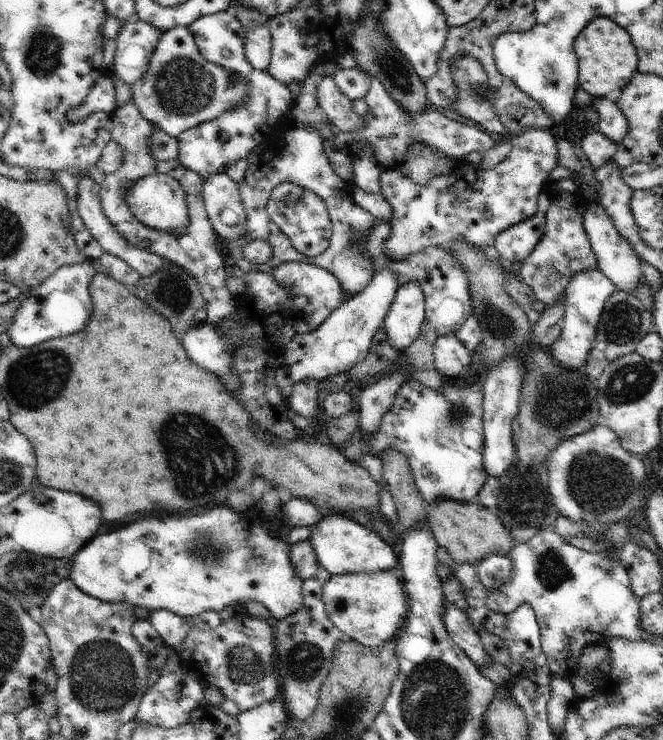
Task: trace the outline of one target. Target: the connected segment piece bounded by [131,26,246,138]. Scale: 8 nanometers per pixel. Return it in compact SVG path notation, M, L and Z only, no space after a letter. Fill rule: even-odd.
M176 26L162 34L162 38L158 40L158 45L154 50L151 62L146 74L131 86L132 97L136 108L140 110L140 116L150 120L154 125L164 130L168 136L177 138L186 130L190 130L204 122L215 120L218 116L222 116L224 112L232 110L238 106L238 102L242 102L246 98L246 84L237 82L234 84L230 80L228 70L224 70L218 64L212 64L205 56L200 53L194 36L190 32L189 27Z

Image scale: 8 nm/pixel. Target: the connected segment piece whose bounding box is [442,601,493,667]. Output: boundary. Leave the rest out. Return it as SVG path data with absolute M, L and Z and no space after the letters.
M448 601L444 608L446 608L446 612L444 612L442 620L444 620L446 632L454 644L474 662L476 667L488 666L493 662L492 658L488 656L488 652L484 650L480 636L474 630L465 611Z

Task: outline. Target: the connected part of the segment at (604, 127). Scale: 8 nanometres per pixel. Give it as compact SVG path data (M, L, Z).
M606 97L593 98L590 107L594 108L600 117L597 130L606 138L610 138L610 142L616 142L618 146L626 138L626 132L628 132L628 122L620 108Z

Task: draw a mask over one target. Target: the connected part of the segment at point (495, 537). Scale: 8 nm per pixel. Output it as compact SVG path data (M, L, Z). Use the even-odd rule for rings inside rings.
M440 500L426 505L427 522L434 534L434 540L440 547L446 548L457 567L462 564L476 565L488 556L508 557L514 548L515 541L510 536L504 522L489 512L484 506L473 502L456 502L456 500Z

